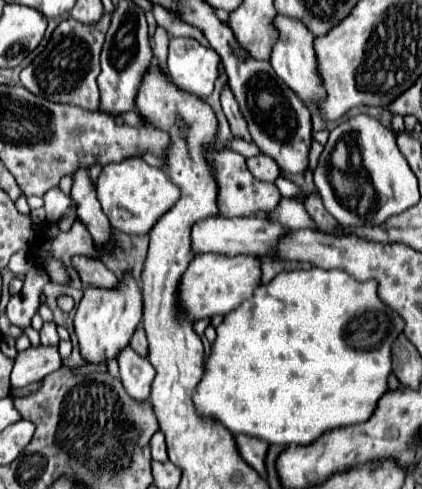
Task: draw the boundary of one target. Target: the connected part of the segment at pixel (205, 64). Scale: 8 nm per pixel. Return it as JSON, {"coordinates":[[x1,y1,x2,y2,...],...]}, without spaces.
{"coordinates":[[171,38,167,72,185,92,207,98,219,76,219,56,215,50,201,46,195,38]]}

